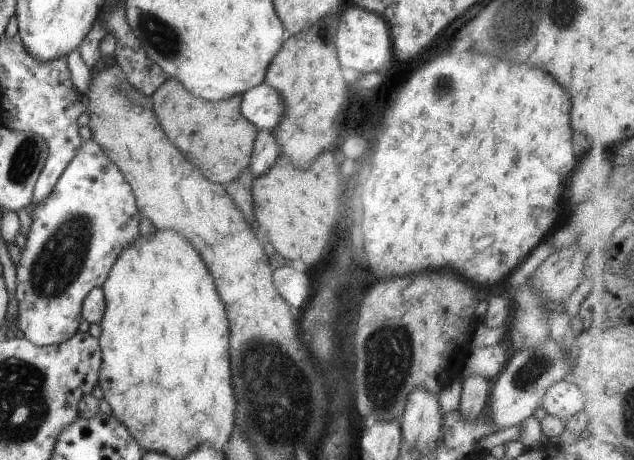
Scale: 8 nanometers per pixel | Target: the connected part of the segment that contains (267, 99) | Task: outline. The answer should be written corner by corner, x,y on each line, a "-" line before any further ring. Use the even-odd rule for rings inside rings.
266,82
241,94
240,114
256,126
256,130
274,130
284,112
284,100

